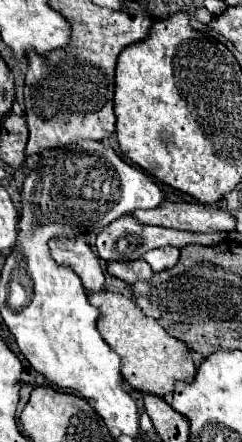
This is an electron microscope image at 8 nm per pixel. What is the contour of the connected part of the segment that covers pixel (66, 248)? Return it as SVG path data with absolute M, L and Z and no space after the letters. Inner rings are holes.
M81 235L77 237L53 237L49 241L51 257L65 267L71 267L77 277L81 279L87 291L101 291L103 289L103 269L99 265L97 255L85 243Z

